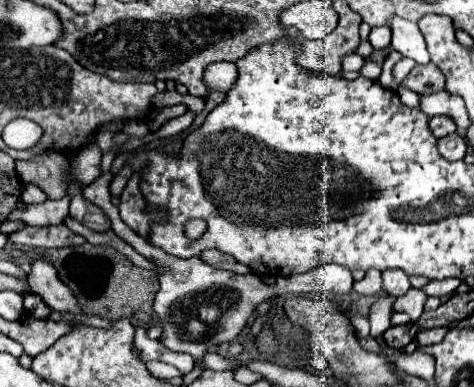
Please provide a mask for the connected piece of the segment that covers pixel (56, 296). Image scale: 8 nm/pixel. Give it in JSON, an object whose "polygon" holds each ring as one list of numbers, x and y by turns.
{"polygon":[[44,260,32,262,32,272,28,274,30,288,42,296,42,300,56,312,70,312,82,314,80,304,76,302,74,294,56,278,56,270,52,264]]}

